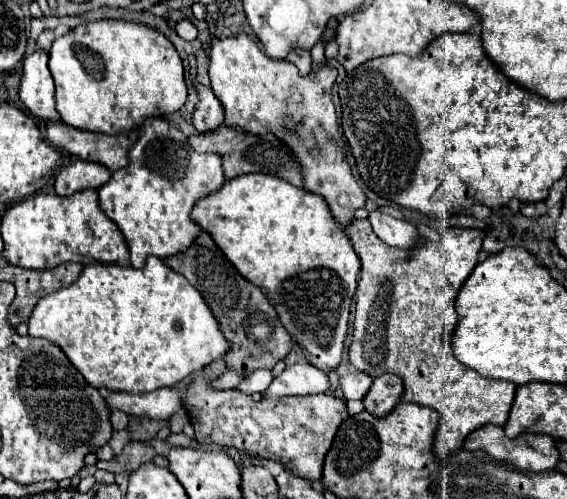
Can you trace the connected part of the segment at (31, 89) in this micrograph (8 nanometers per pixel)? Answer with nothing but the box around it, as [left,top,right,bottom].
[20,50,62,122]

